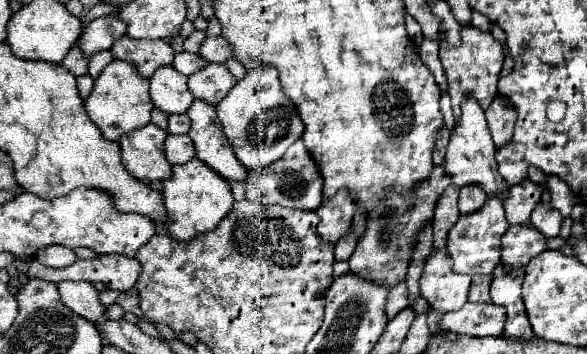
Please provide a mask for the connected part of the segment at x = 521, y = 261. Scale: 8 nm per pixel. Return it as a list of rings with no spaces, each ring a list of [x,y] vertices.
[[[529,223],[511,225],[501,239],[501,263],[507,269],[527,265],[529,259],[547,249],[547,237]]]

